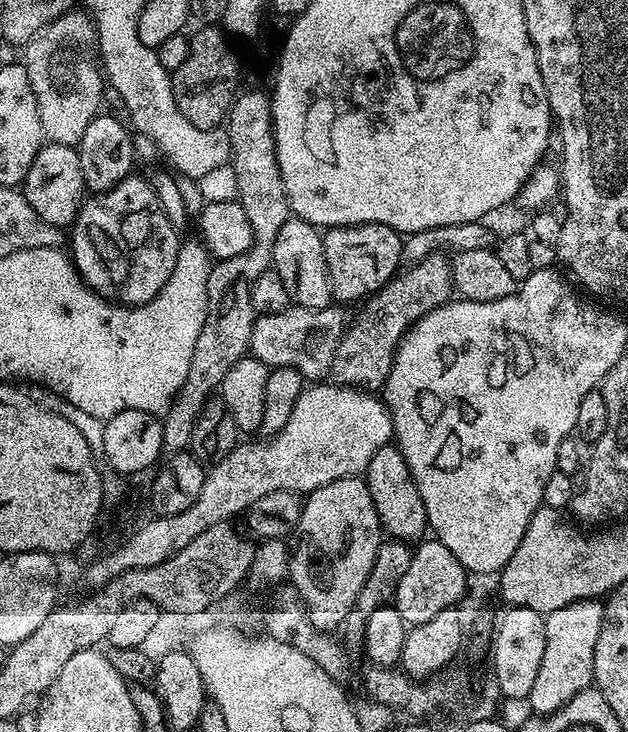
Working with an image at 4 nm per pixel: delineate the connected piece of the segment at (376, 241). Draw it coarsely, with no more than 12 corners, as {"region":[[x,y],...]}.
{"region":[[385,224],[323,233],[332,298],[372,297],[401,267]]}

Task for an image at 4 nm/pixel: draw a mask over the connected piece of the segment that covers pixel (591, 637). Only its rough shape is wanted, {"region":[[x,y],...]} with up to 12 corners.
{"region":[[604,605],[544,616],[544,653],[526,698],[556,712],[593,683]]}

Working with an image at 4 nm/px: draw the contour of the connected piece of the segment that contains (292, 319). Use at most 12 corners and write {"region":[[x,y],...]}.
{"region":[[343,307],[257,315],[249,353],[305,381],[330,372],[324,348],[346,331]]}

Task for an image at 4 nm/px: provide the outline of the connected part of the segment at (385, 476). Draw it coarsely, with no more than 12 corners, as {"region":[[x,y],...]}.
{"region":[[395,443],[372,455],[366,483],[383,531],[412,542],[428,515]]}

